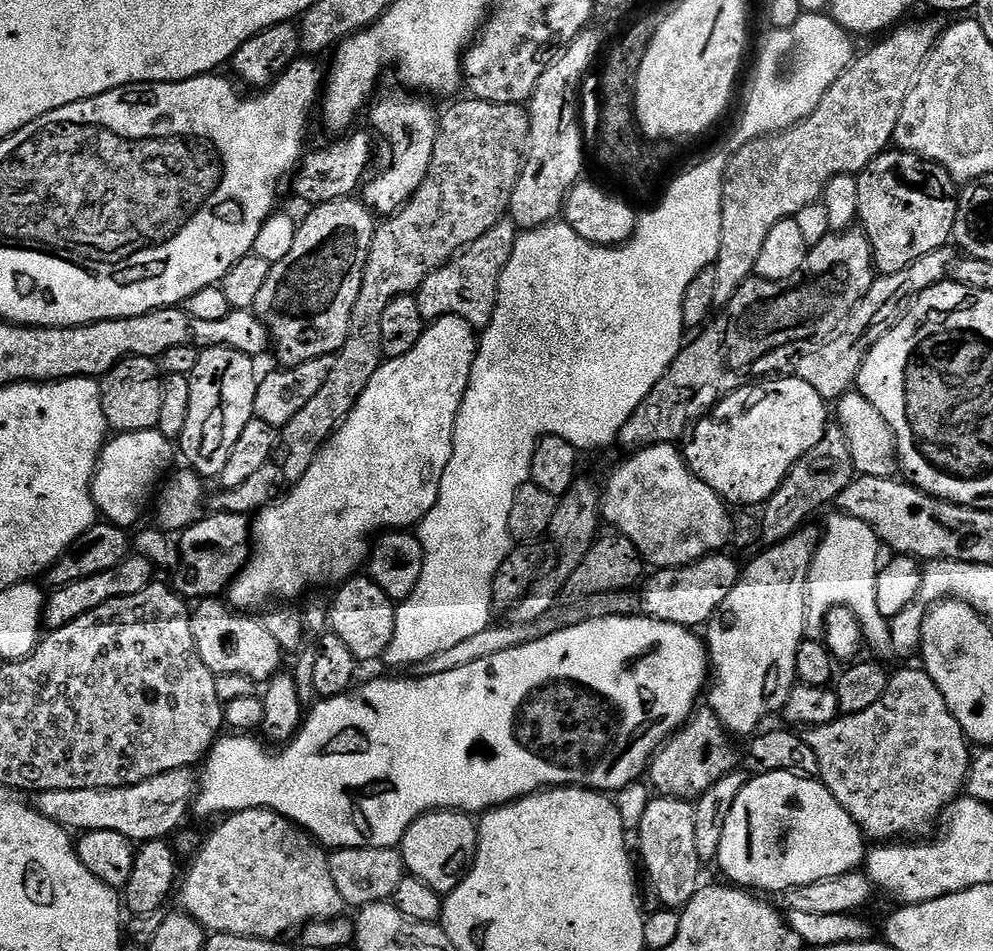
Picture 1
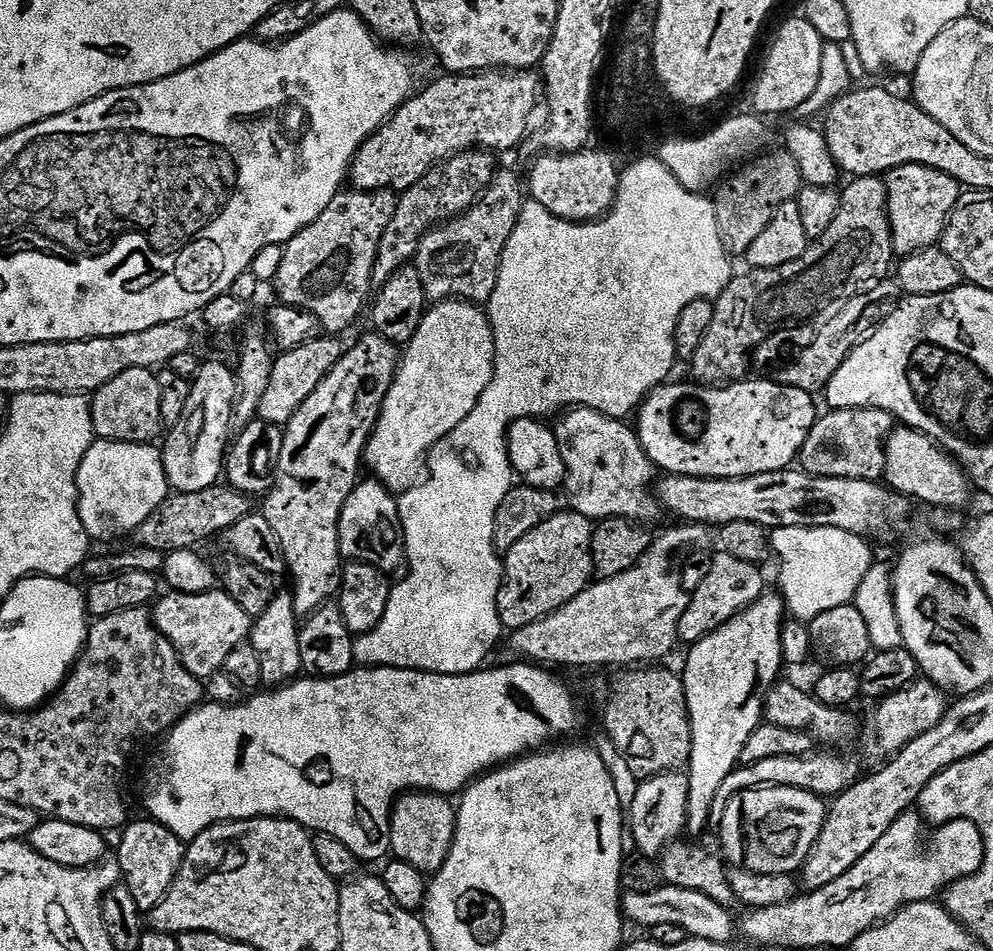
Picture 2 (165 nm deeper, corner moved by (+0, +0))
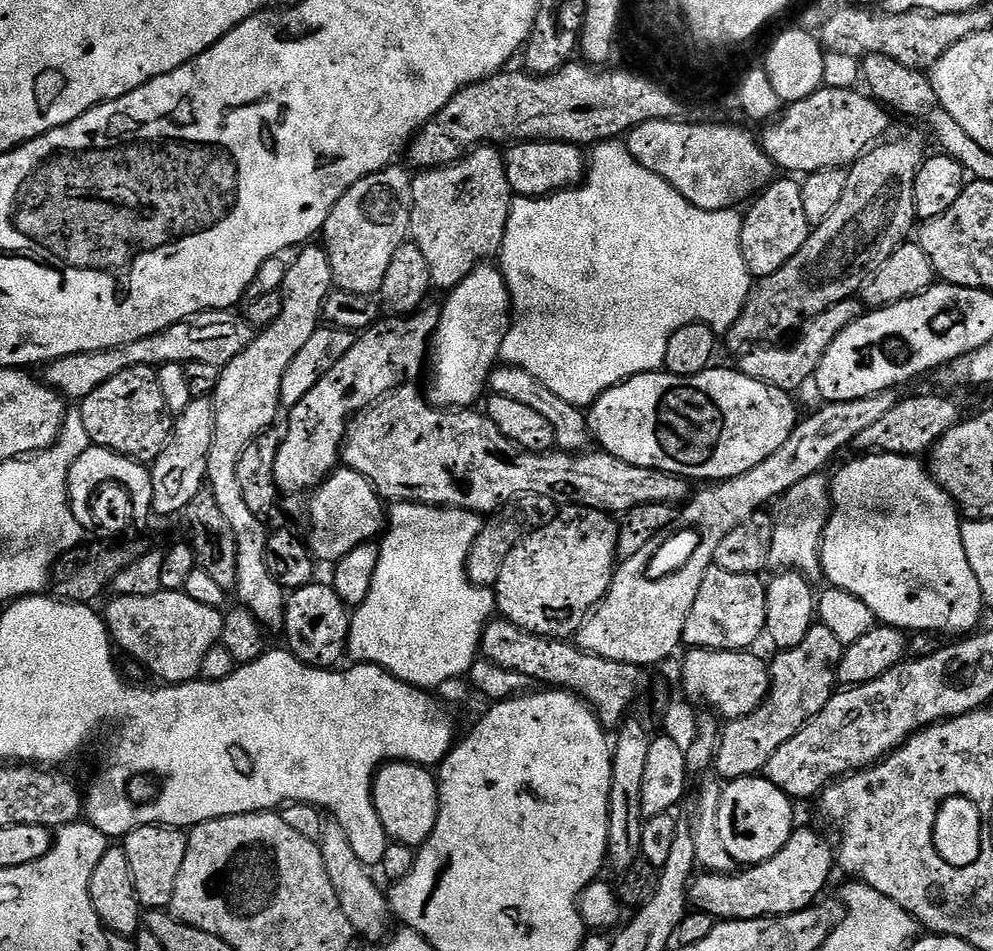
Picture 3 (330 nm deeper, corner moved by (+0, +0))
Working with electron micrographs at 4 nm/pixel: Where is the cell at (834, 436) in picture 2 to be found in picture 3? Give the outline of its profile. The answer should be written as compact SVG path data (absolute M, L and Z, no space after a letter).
M940 394L944 396L910 396L907 399L899 399L898 403L894 406L888 414L879 418L874 426L869 426L862 434L858 434L854 441L855 447L860 447L868 454L875 454L878 452L889 452L890 454L898 454L899 456L914 456L917 458L923 457L936 443L942 438L942 434L946 434L946 430L950 430L955 424L960 423L962 413L960 408L951 400L951 395Z

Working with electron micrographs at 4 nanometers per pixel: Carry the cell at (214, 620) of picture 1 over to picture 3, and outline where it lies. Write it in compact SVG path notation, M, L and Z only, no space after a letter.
M162 590L158 594L150 594L146 598L134 598L133 596L118 596L113 595L112 601L108 604L108 609L103 609L102 615L105 624L108 625L109 637L117 649L120 648L128 656L133 656L140 664L145 664L154 675L157 676L157 681L163 682L165 685L171 686L173 684L190 684L199 677L202 670L202 661L206 659L206 654L210 654L212 648L220 644L220 635L222 634L222 626L224 625L224 612L214 606L205 606L203 602L194 602L194 598L190 598L184 591L169 592Z

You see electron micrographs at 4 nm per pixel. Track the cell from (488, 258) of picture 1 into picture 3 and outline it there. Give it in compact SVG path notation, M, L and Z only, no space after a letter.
M496 146L472 149L467 156L444 168L420 170L412 178L412 230L411 243L422 250L426 266L430 266L432 288L451 290L457 288L475 268L497 255L506 234L506 222L512 213L514 193L506 178L505 153Z

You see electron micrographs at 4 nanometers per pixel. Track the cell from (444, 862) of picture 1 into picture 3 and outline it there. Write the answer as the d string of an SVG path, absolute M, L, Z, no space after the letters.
M394 760L376 773L372 782L374 810L378 810L378 818L382 818L384 835L389 841L419 849L426 838L434 834L434 822L438 822L440 809L440 786L437 777L428 772L431 771L425 765Z

